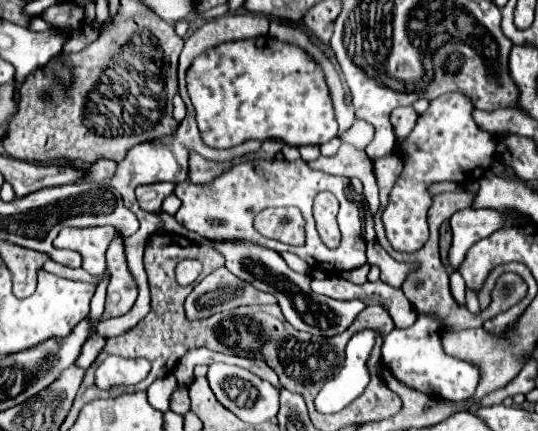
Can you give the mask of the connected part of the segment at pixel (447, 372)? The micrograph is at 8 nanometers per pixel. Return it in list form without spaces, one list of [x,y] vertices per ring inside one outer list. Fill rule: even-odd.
[[[419,314],[413,326],[393,328],[383,336],[381,360],[399,382],[413,390],[445,400],[463,400],[467,396],[473,396],[481,380],[481,370],[471,362],[447,356],[441,344],[441,332],[443,324],[435,314]]]

